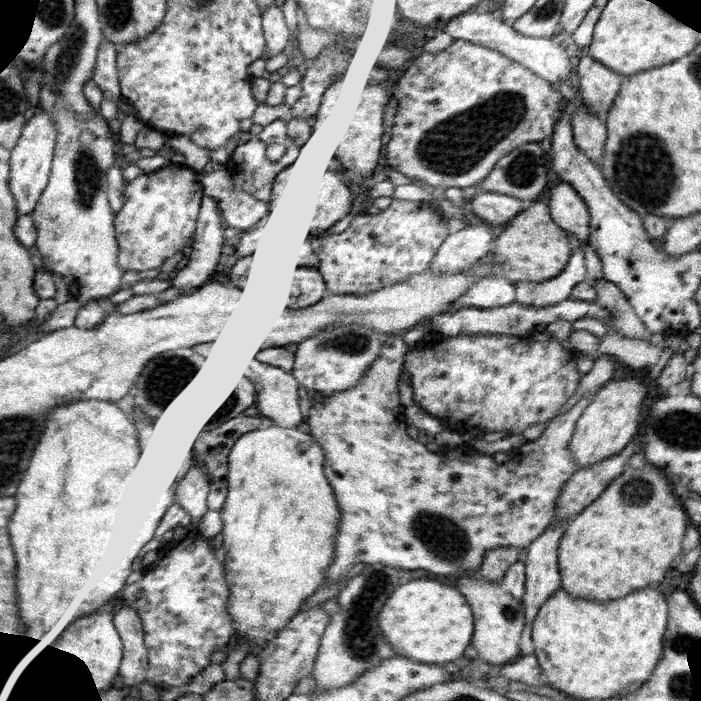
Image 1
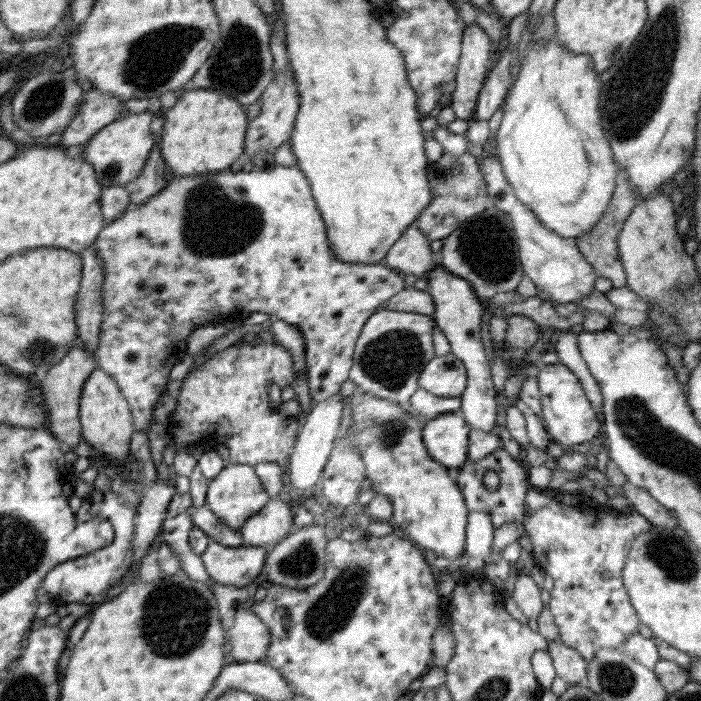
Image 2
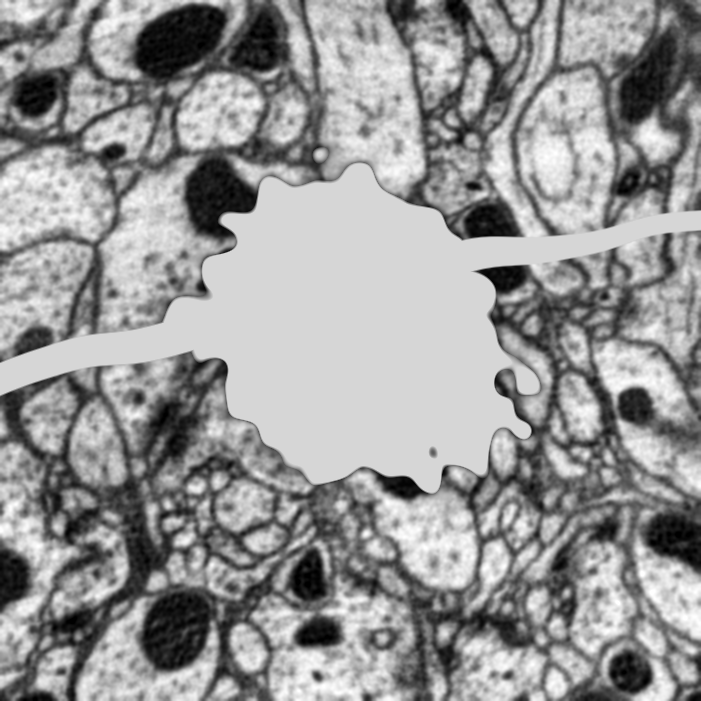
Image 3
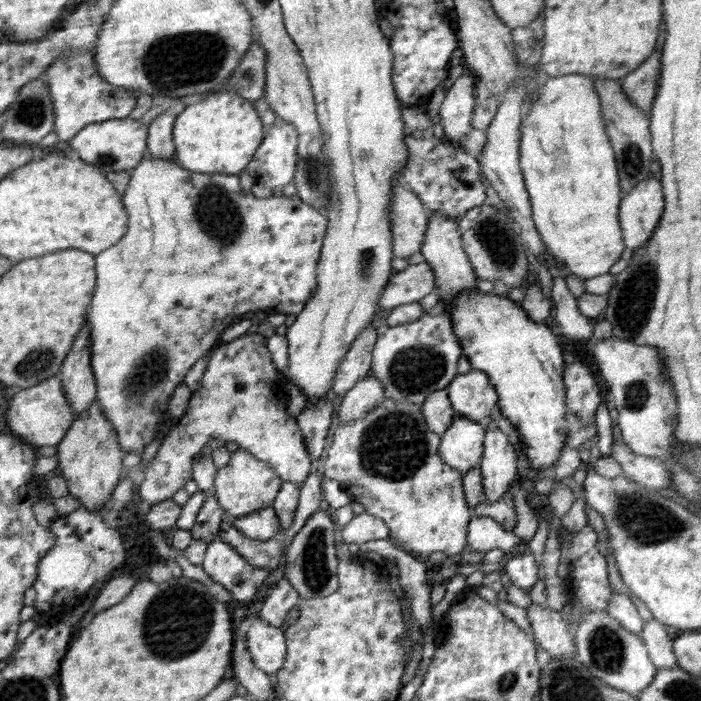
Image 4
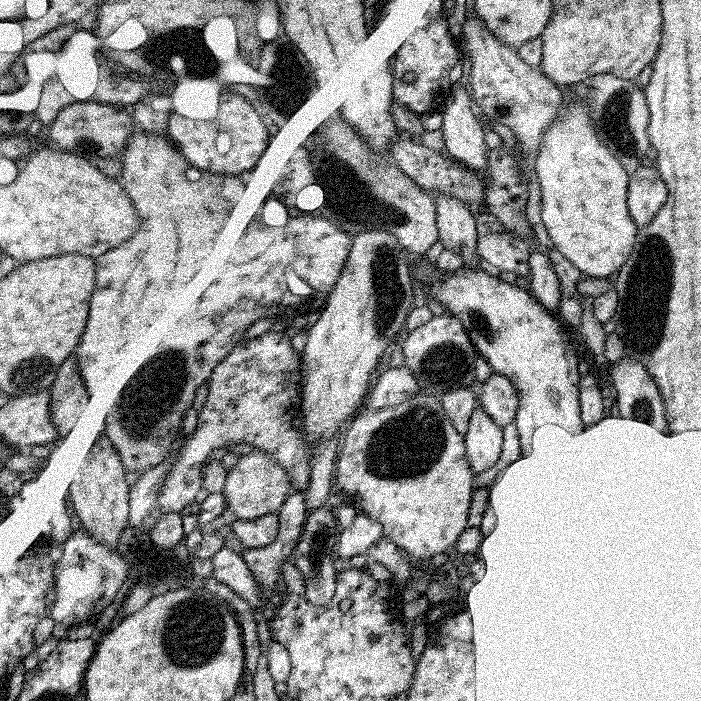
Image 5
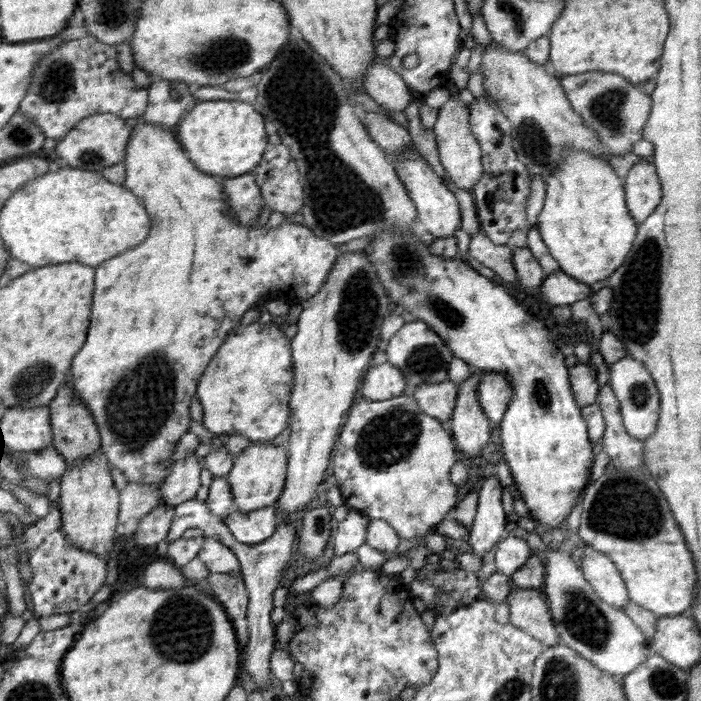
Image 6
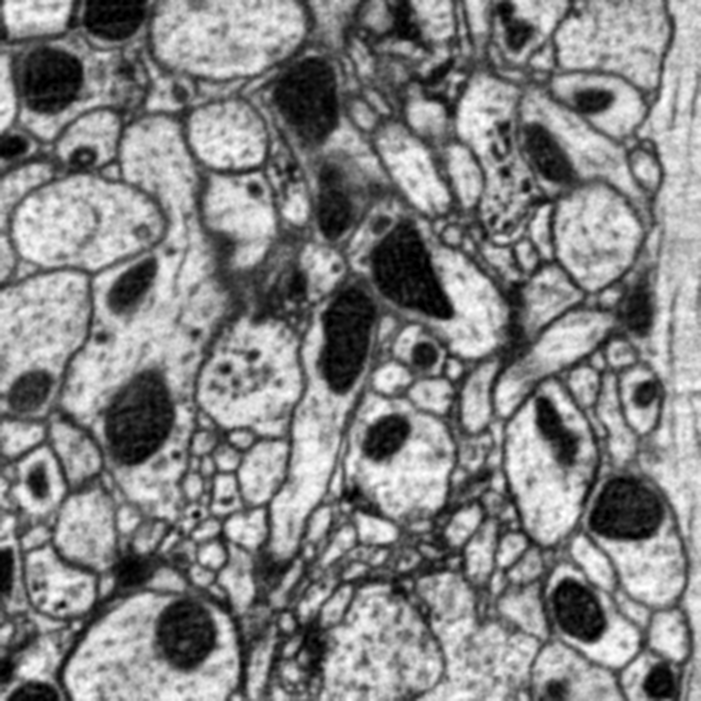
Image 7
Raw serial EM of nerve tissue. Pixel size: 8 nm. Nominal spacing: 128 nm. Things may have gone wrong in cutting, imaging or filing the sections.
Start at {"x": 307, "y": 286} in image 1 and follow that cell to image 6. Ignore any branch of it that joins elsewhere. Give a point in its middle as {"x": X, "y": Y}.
{"x": 494, "y": 392}

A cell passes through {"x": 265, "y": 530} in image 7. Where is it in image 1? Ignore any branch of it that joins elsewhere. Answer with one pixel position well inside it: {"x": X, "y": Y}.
{"x": 494, "y": 207}

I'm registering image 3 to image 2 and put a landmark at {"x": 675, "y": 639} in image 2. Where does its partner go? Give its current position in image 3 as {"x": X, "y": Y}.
{"x": 697, "y": 639}

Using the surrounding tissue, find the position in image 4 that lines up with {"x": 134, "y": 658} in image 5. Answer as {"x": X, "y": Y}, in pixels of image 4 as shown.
{"x": 114, "y": 649}

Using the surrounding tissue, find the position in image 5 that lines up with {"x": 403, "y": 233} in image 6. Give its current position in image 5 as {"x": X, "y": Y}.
{"x": 420, "y": 234}

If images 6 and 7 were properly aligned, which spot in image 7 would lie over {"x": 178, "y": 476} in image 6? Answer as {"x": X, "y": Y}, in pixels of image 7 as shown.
{"x": 178, "y": 476}

